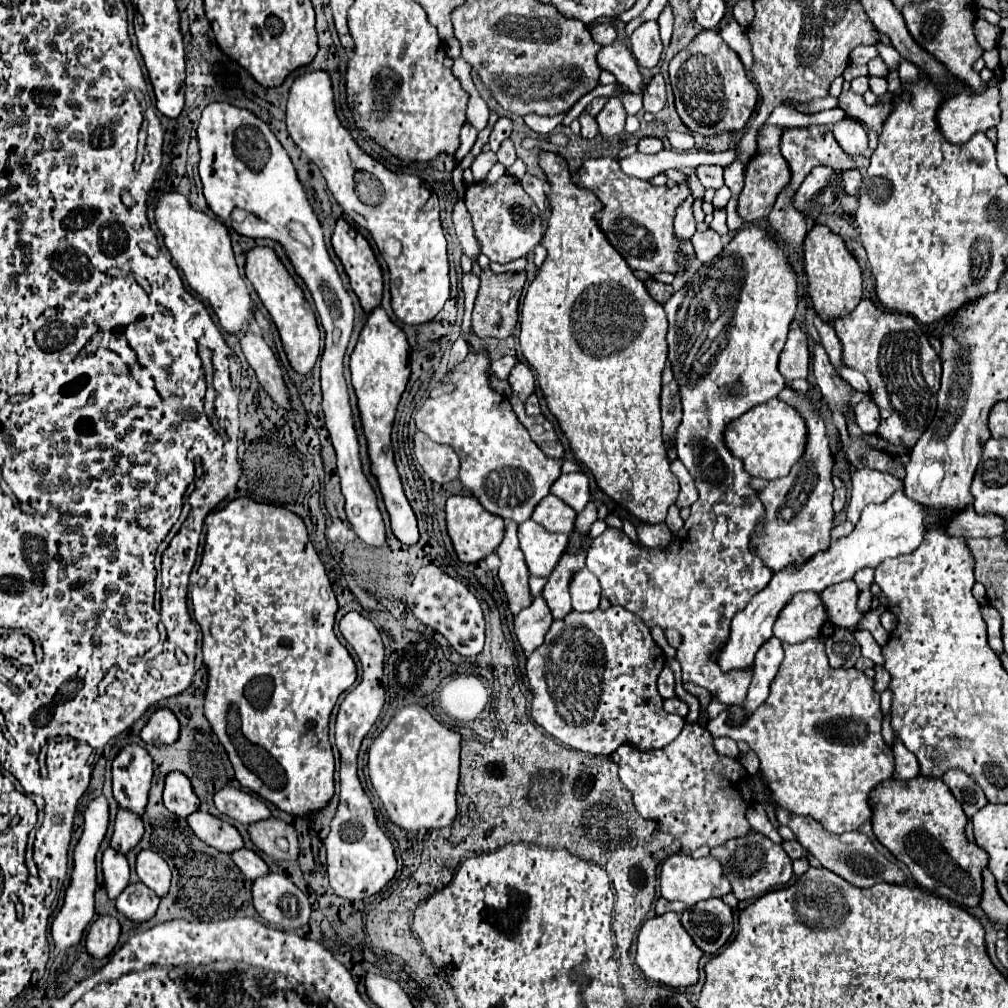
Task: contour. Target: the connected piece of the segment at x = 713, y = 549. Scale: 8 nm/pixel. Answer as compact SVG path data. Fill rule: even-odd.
M748 226L740 230L718 256L710 262L704 262L690 280L674 292L674 296L664 304L668 314L668 360L674 370L674 378L680 384L682 392L682 424L678 426L676 450L678 460L692 474L700 498L692 504L692 514L684 522L682 530L672 534L672 542L668 548L638 548L630 542L630 538L616 530L606 528L604 534L592 540L592 548L586 554L588 570L598 576L602 594L614 606L624 606L626 610L640 616L646 626L660 626L664 630L676 628L682 634L682 644L678 648L678 662L682 666L682 680L694 682L726 704L738 706L742 698L746 698L746 686L750 684L752 670L732 670L724 674L718 668L718 662L712 660L712 652L722 648L730 634L730 620L738 610L744 610L746 604L758 594L772 578L772 572L766 570L764 562L750 554L750 534L758 518L762 518L762 504L758 502L758 492L748 486L750 476L742 470L742 462L734 458L724 442L722 434L730 420L748 412L760 402L774 398L786 380L778 372L778 356L784 348L788 326L796 314L798 306L798 286L796 286L796 270L788 262L786 250L778 244L766 230L760 226ZM700 290L712 290L708 304L718 302L726 316L726 306L734 306L732 316L724 320L724 328L712 340L710 348L700 356Z

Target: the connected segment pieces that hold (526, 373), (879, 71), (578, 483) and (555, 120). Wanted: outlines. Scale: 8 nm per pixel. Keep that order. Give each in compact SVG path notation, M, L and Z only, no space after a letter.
M518 362L512 368L512 372L508 376L508 382L510 382L512 394L518 396L520 400L526 400L534 392L534 374L524 362Z
M880 56L868 62L868 70L870 70L872 76L880 76L880 78L888 76L888 68L886 68L886 64L884 64L884 60Z
M570 472L562 474L550 488L554 496L564 500L568 506L572 506L576 512L582 512L582 508L590 500L590 488L588 488L588 476L584 472Z
M530 113L524 116L524 122L532 130L536 130L538 134L548 134L548 132L552 132L564 120L564 116L566 114L558 114L558 116L538 116L538 114Z

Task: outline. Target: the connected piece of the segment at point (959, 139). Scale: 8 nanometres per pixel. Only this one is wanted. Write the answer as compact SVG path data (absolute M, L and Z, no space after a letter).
M988 84L982 92L950 96L938 110L938 126L946 140L962 144L974 132L986 132L1000 122L1000 92L996 84Z

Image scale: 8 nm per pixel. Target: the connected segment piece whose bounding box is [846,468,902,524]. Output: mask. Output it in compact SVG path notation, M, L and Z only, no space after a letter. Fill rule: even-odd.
M860 468L852 472L852 492L850 492L850 502L846 508L848 520L858 522L860 512L868 504L882 504L894 490L902 488L902 480L894 478L888 472L878 472L870 468Z

